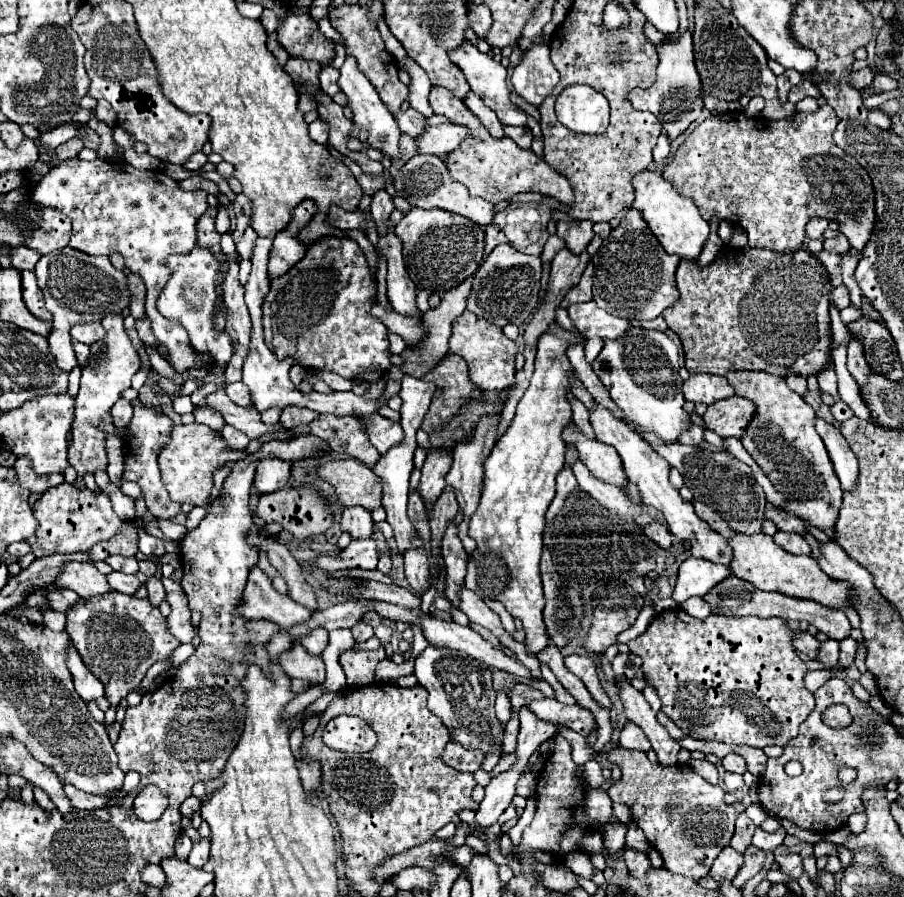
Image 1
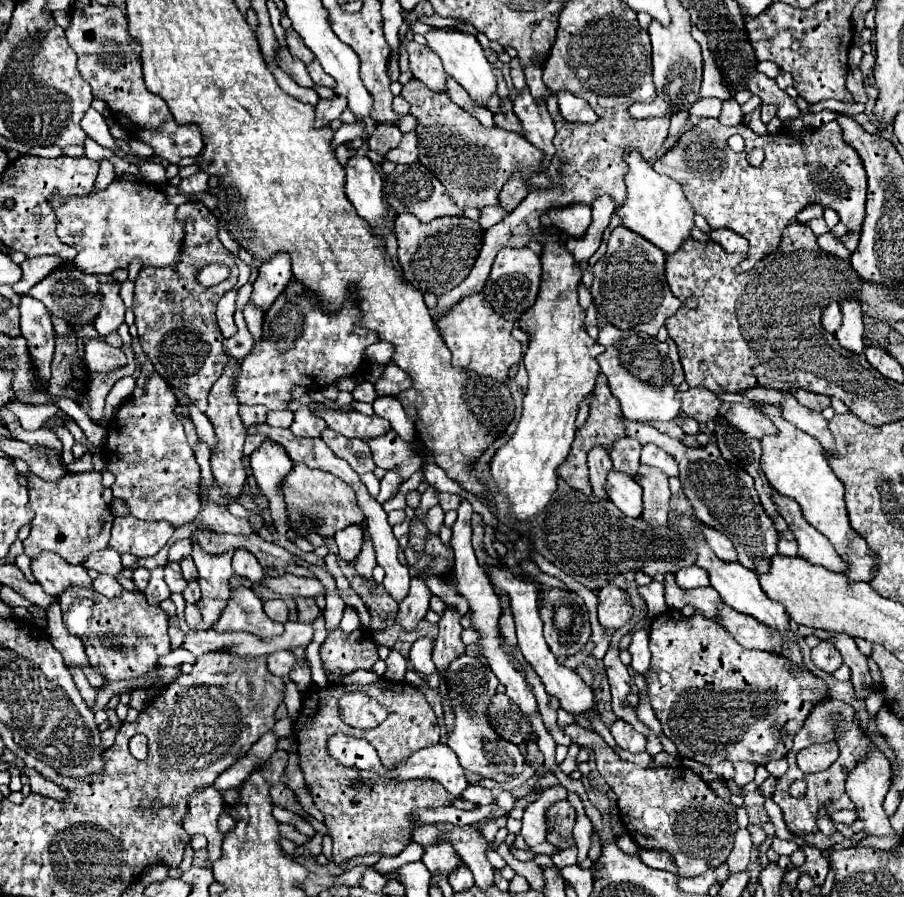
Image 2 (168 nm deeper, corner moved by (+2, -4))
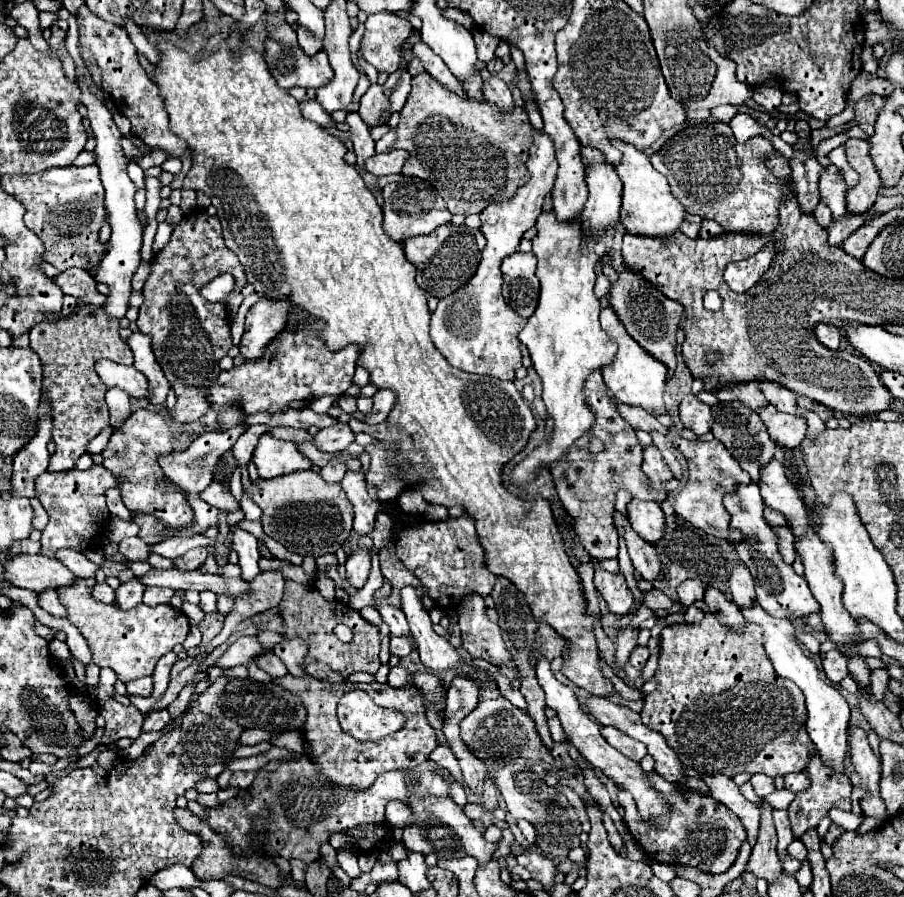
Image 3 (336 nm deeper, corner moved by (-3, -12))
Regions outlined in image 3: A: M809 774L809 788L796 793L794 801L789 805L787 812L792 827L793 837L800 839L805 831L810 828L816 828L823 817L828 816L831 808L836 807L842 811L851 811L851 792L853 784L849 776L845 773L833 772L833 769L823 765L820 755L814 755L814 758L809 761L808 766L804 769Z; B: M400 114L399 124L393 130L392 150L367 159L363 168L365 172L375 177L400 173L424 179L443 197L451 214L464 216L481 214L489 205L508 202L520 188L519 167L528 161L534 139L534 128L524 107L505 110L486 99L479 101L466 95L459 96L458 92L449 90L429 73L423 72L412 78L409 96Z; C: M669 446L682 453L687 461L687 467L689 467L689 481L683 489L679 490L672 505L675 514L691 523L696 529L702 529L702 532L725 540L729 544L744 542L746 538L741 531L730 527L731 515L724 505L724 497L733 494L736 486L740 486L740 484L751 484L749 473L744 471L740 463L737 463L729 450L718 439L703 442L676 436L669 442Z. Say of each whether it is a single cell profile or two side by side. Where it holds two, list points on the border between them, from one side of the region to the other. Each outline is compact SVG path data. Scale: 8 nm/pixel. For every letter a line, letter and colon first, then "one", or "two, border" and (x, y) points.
A: one
B: two, border (392, 150), (401, 148), (407, 152), (408, 156), (402, 165), (401, 173)
C: one

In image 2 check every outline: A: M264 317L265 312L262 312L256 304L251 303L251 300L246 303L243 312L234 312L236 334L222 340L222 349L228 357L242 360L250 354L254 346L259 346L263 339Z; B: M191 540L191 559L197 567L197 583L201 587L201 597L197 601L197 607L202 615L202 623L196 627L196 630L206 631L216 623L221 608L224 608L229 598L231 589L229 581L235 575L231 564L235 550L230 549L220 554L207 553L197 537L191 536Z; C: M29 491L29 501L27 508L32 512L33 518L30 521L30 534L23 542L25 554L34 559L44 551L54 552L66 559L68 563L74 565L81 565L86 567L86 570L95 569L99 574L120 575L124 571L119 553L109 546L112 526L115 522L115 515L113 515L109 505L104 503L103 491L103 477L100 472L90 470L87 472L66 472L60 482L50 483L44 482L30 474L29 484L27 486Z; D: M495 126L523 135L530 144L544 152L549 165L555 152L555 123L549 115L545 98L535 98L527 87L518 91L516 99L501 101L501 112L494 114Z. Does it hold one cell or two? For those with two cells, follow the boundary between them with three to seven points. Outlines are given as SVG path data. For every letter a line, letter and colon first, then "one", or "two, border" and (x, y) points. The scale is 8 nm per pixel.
A: two, border (243, 312), (244, 323), (255, 345)
B: one
C: two, border (109, 546), (102, 550), (95, 550), (83, 563)
D: two, border (513, 102), (512, 109), (521, 123), (523, 134)

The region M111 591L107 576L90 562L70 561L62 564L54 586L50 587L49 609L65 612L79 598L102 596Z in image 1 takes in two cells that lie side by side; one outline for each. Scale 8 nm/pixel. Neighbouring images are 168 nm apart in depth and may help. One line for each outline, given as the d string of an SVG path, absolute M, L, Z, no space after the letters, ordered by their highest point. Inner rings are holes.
M70 561L62 564L54 587L71 589L79 598L102 596L109 591L107 576L90 562Z
M50 587L49 594L49 609L53 611L65 612L71 605L78 601L79 596L76 592L67 588Z

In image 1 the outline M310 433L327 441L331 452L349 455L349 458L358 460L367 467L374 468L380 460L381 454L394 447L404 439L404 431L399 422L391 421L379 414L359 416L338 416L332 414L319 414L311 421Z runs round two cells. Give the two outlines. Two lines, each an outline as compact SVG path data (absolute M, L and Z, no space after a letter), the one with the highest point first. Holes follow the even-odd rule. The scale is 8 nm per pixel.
M319 414L309 425L309 434L327 441L332 453L349 455L371 468L380 460L381 454L368 440L359 416Z
M379 414L359 415L359 418L364 424L368 440L379 454L385 454L404 439L404 431L399 422L391 421Z

